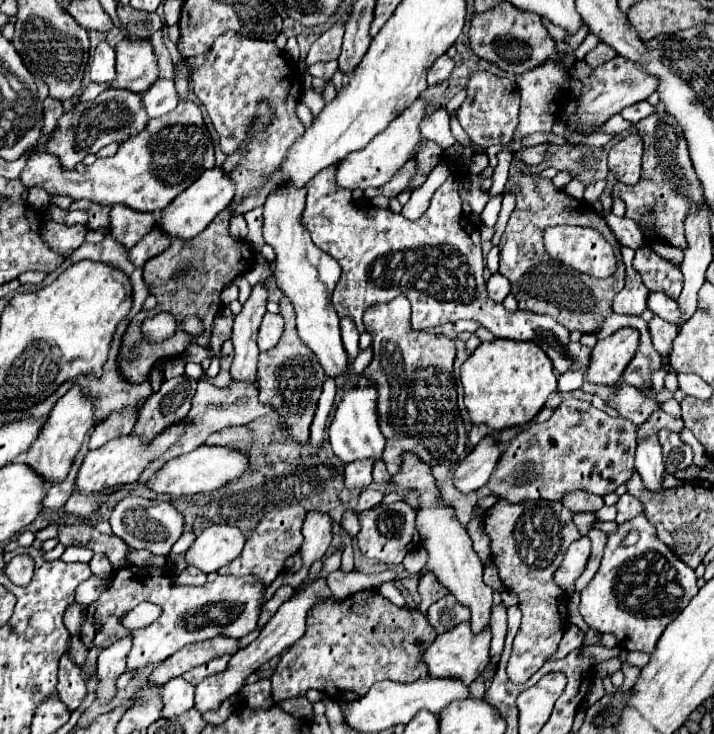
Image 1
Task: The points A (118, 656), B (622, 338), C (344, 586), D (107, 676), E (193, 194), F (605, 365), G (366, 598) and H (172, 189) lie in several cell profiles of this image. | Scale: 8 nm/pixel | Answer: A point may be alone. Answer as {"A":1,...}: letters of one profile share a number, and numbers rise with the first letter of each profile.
{"A":1,"B":2,"C":3,"D":1,"E":4,"F":2,"G":5,"H":6}

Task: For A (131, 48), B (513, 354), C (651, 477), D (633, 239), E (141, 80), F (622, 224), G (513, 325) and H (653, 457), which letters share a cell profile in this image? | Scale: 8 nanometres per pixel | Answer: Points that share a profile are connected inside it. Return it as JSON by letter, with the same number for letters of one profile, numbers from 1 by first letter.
{"A":1,"B":2,"C":3,"D":4,"E":1,"F":4,"G":5,"H":3}

